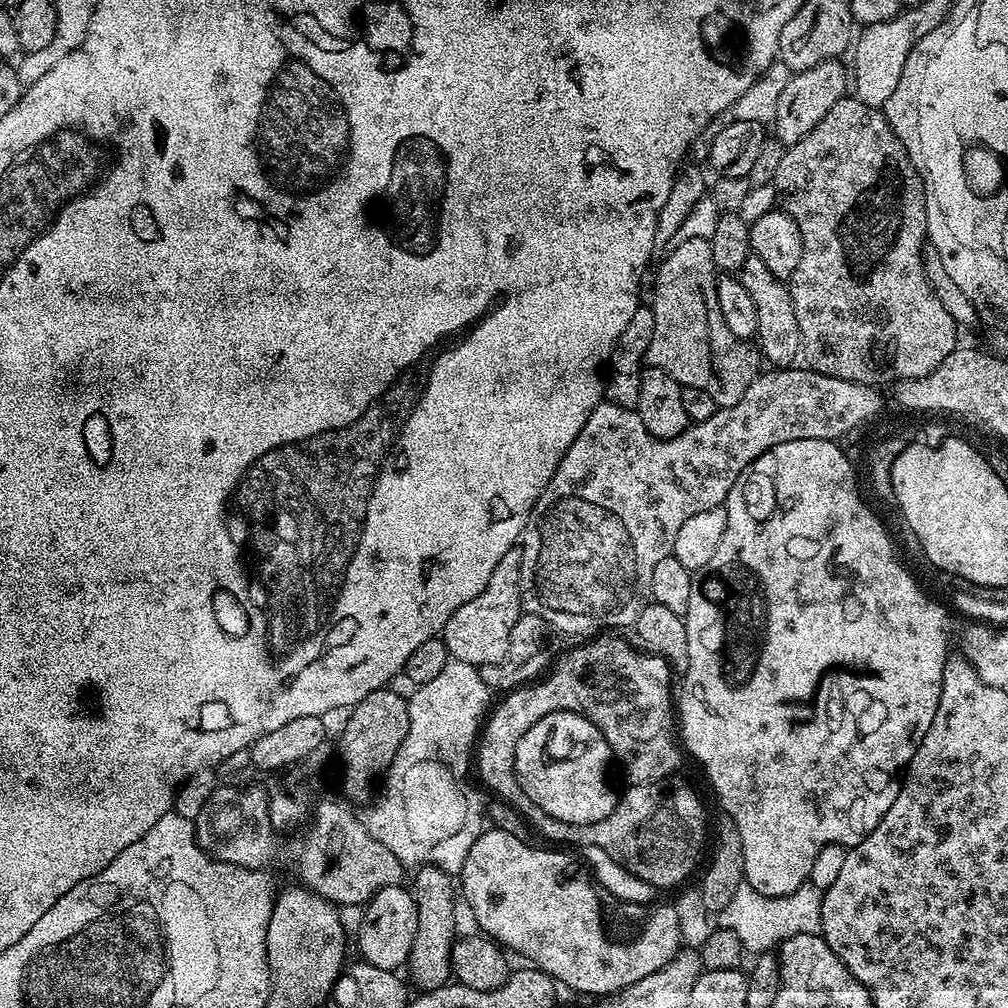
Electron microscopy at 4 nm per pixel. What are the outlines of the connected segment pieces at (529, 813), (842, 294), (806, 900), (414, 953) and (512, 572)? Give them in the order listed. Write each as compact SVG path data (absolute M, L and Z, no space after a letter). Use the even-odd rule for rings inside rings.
M633 784L619 793L614 810L598 822L575 824L562 822L562 818L550 818L546 810L537 804L523 808L522 815L537 833L540 832L556 846L576 844L577 849L598 846L619 866L642 882L648 882L656 889L676 888L696 868L700 855L705 855L704 839L710 836L710 816L704 813L700 796L688 784Z
M845 98L838 101L828 111L826 118L822 118L822 122L818 122L818 126L814 126L814 130L810 130L810 134L806 134L806 138L802 138L802 142L787 145L783 149L774 187L779 207L794 220L802 234L802 262L798 262L798 270L794 270L790 287L794 302L794 314L798 314L803 363L812 371L820 372L824 376L833 376L873 386L888 383L891 385L893 381L922 378L938 366L942 366L942 362L946 362L948 355L958 347L958 340L956 340L958 327L954 318L950 314L946 314L945 307L938 302L938 297L923 272L921 249L926 243L928 234L928 219L926 218L928 201L924 195L924 184L921 182L919 174L914 170L899 138L888 125L888 119L884 117L883 111L879 108L866 106L855 98Z
M742 883L734 890L734 898L718 914L719 927L734 931L745 953L759 954L775 949L782 940L794 934L817 934L822 922L822 892L818 887L805 886L789 896L763 896L749 884Z
M421 864L415 869L416 877L410 883L411 891L416 898L418 906L418 934L414 934L414 946L408 955L406 972L412 975L412 980L417 984L417 989L429 992L449 983L452 976L452 945L458 939L456 932L456 900L458 904L458 888L453 877L446 870L433 864Z
M519 547L506 550L494 566L494 574L490 574L490 582L486 582L486 590L478 594L478 598L470 598L450 614L450 622L446 622L442 639L449 657L455 663L469 664L481 668L487 664L497 664L506 658L506 650L510 646L510 630L514 630L514 622L522 615L520 602L520 563L522 554Z

